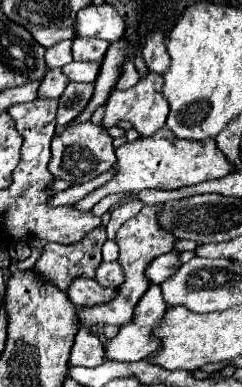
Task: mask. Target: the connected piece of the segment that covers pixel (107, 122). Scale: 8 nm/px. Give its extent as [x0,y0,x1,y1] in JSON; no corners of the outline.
[100,72,168,136]

